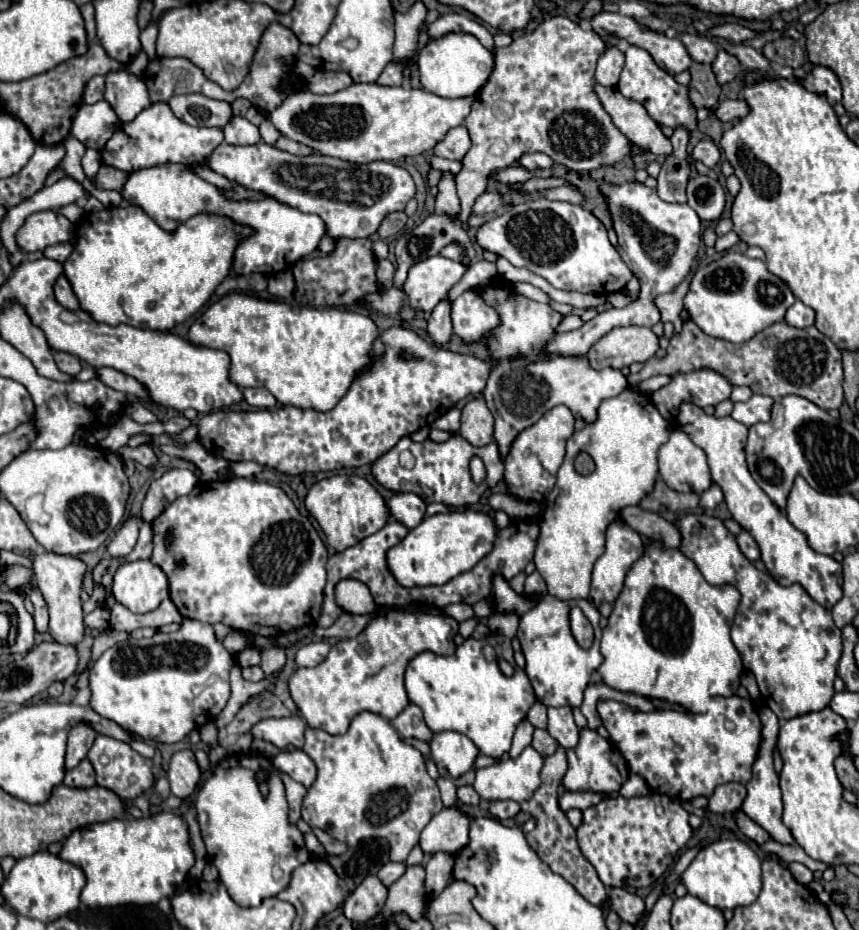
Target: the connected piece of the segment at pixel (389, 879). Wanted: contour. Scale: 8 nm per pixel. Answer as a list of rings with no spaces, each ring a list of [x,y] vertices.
[[[386,863],[380,871],[378,871],[378,879],[390,887],[394,881],[398,881],[402,875],[406,873],[406,863]]]

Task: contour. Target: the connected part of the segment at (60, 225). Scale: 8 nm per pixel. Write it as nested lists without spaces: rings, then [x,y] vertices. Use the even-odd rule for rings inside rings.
[[[38,211],[18,229],[16,241],[22,251],[44,251],[50,245],[70,239],[72,223],[58,211]]]

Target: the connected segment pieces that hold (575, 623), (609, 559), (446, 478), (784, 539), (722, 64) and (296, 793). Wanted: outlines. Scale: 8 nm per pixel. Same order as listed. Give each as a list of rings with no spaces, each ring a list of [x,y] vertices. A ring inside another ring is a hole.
[[[572,607],[572,615],[570,615],[570,627],[574,633],[574,639],[578,641],[580,647],[588,649],[594,641],[594,633],[592,633],[592,625],[586,619],[586,615],[582,613],[580,607]]]
[[[616,519],[608,525],[606,531],[606,551],[602,557],[598,557],[598,561],[594,563],[592,569],[592,589],[590,589],[590,599],[594,605],[598,605],[600,601],[608,601],[614,603],[616,595],[620,595],[622,585],[624,585],[624,575],[628,573],[628,569],[632,567],[632,563],[644,553],[644,539],[640,537],[640,533],[636,533],[630,525],[626,525],[624,521]]]
[[[452,435],[444,443],[432,443],[430,439],[426,439],[424,443],[414,443],[410,437],[404,437],[404,439],[400,439],[400,443],[392,451],[388,451],[388,455],[382,455],[372,465],[372,473],[374,473],[374,477],[386,489],[416,493],[426,503],[440,501],[440,503],[446,503],[450,507],[466,507],[466,505],[478,503],[480,497],[482,497],[482,493],[488,487],[494,487],[502,479],[504,461],[502,461],[502,455],[498,451],[498,443],[496,441],[492,441],[492,443],[484,445],[484,447],[474,447],[474,445],[470,445],[460,435]],[[402,449],[412,451],[412,455],[416,457],[416,465],[412,469],[404,469],[400,465],[398,457],[400,457]],[[472,457],[480,457],[484,461],[484,465],[486,465],[486,479],[480,485],[474,483],[472,475],[470,475],[470,459]]]
[[[684,403],[684,407],[680,407],[680,419],[676,419],[676,427],[682,429],[708,455],[712,479],[716,485],[720,485],[732,519],[738,521],[738,525],[756,539],[768,573],[780,585],[802,585],[804,591],[816,603],[826,609],[832,609],[842,597],[842,565],[830,555],[820,555],[812,551],[804,539],[804,533],[800,533],[788,521],[788,517],[772,503],[772,499],[768,499],[768,495],[752,479],[744,451],[748,427],[734,421],[732,417],[718,419],[714,415],[706,415],[700,407],[692,407],[692,403]]]
[[[718,51],[718,57],[712,63],[712,71],[716,75],[718,85],[726,85],[738,77],[738,73],[742,71],[742,65],[736,57],[728,55],[726,51]]]
[[[276,771],[276,773],[282,777],[284,787],[286,787],[286,799],[288,799],[288,803],[290,803],[290,821],[296,823],[296,821],[300,819],[302,799],[304,799],[304,795],[306,795],[308,789],[306,789],[302,783],[296,783],[290,775],[284,775],[284,773],[280,773],[280,771]]]

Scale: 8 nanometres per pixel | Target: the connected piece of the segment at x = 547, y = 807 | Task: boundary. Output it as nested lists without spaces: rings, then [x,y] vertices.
[[[558,747],[556,753],[548,755],[544,759],[544,767],[540,773],[540,787],[534,791],[532,799],[528,801],[528,811],[532,813],[532,817],[536,819],[536,829],[526,833],[526,841],[528,845],[538,853],[538,857],[558,875],[562,875],[588,903],[592,905],[602,905],[606,901],[606,887],[600,881],[596,869],[584,859],[584,855],[578,849],[578,841],[576,841],[576,831],[570,825],[570,821],[566,819],[566,813],[560,811],[558,807],[558,787],[562,783],[562,777],[566,775],[568,769],[568,761],[566,761],[566,751],[564,747]]]

